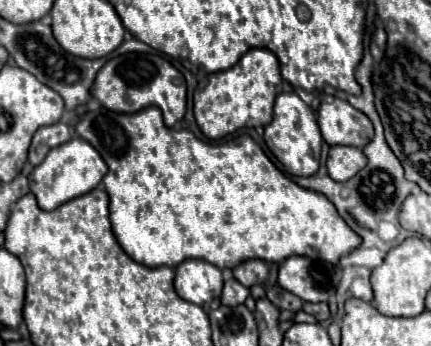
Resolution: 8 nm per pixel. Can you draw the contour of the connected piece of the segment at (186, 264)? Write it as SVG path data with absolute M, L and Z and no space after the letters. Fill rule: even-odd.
M184 260L176 266L174 288L180 298L192 304L210 304L222 296L222 272L204 260Z

